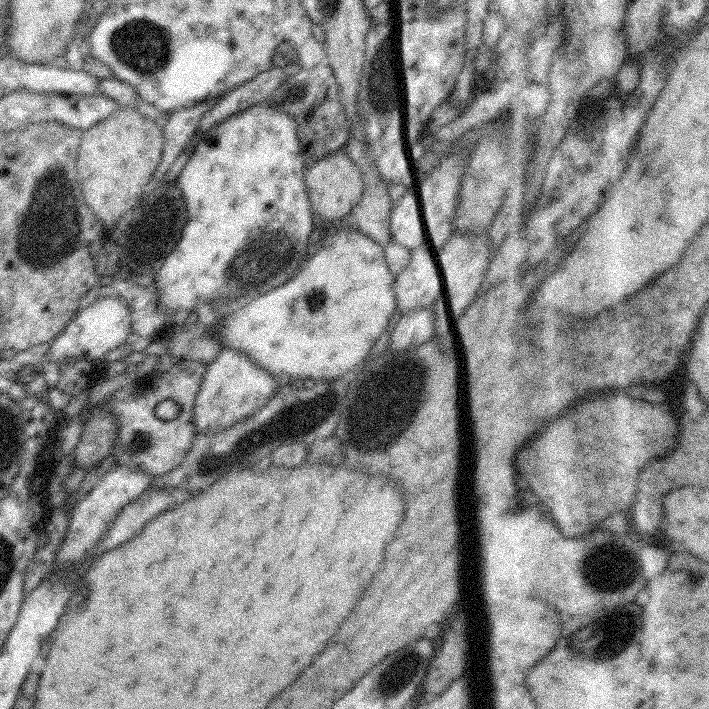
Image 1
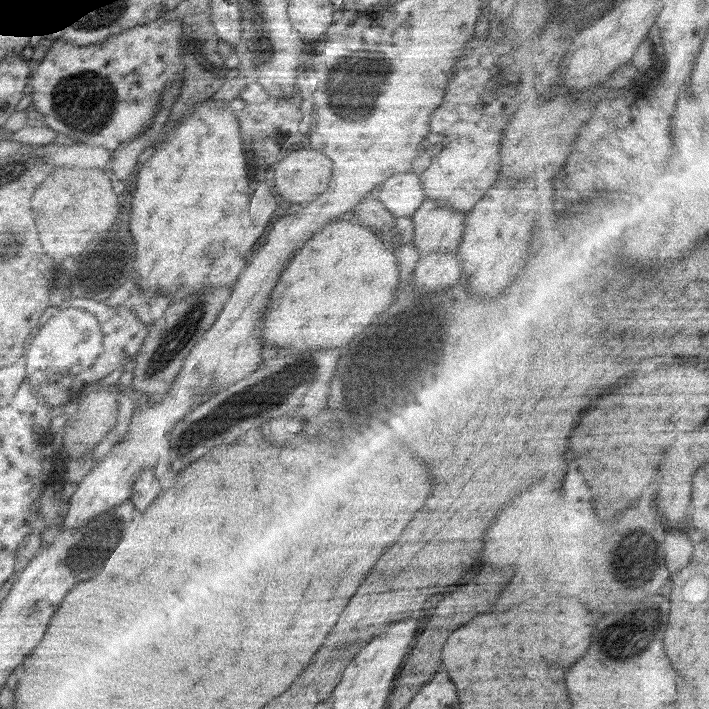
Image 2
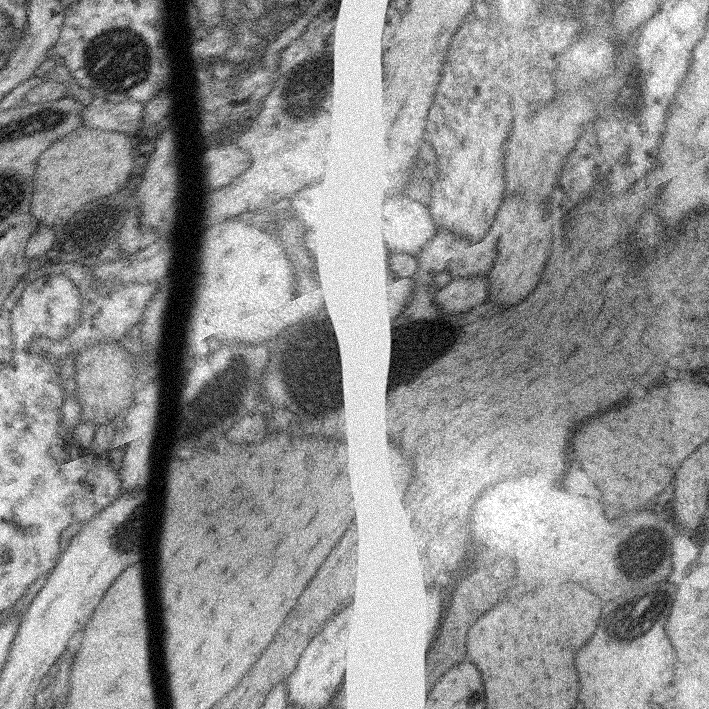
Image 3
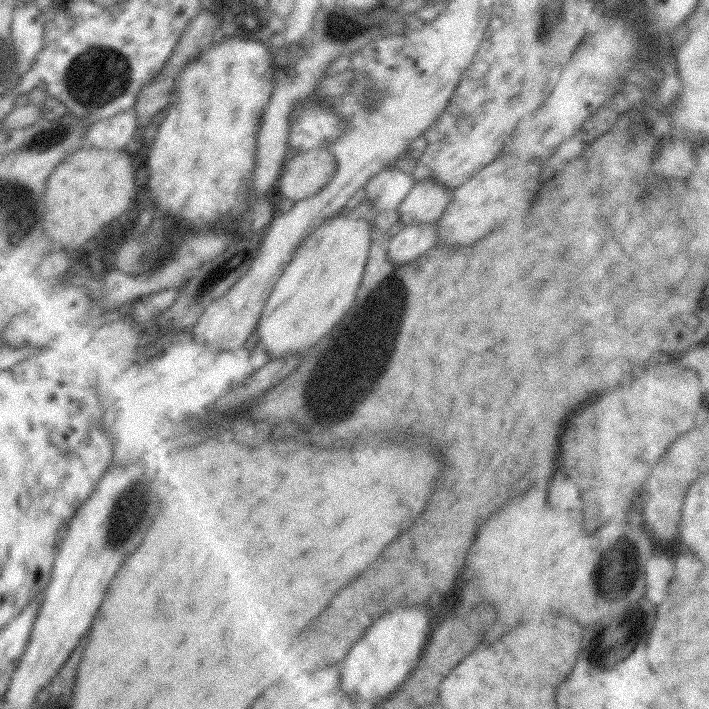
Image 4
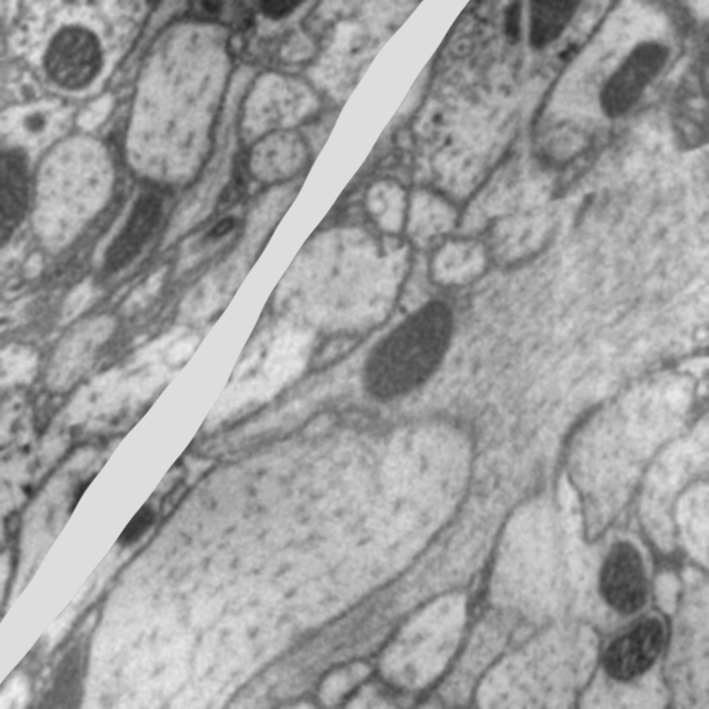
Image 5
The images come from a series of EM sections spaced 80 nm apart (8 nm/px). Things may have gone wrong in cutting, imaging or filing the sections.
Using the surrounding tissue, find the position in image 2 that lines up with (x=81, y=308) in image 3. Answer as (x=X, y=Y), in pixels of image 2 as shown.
(x=95, y=339)

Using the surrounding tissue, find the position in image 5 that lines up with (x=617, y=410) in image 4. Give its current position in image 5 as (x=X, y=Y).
(x=616, y=414)

